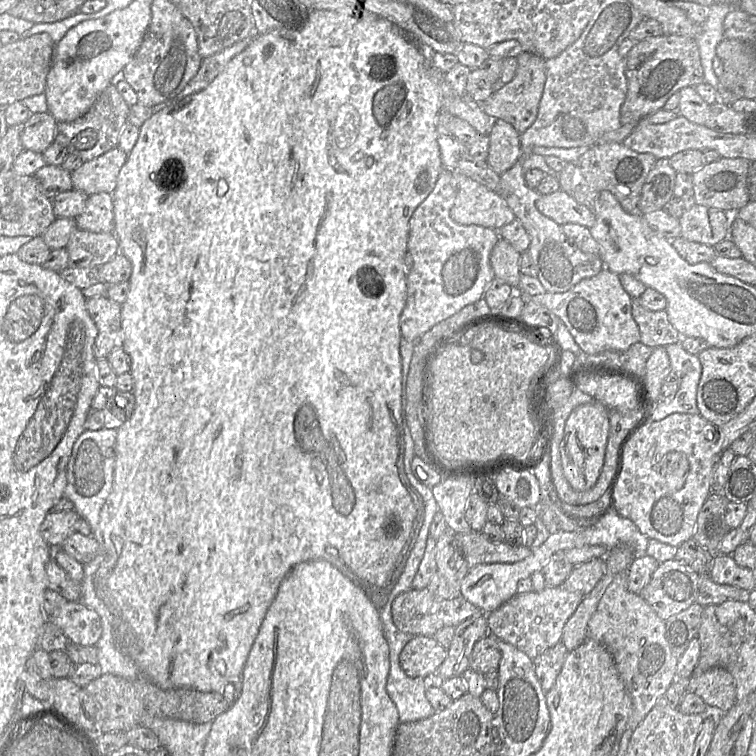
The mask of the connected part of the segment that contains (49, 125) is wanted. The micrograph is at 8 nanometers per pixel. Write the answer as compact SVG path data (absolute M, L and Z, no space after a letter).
M49 112L32 113L21 132L24 149L43 153L55 140L56 127L57 121Z

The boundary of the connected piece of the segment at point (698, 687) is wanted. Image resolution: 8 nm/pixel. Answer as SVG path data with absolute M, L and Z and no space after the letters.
M722 667L710 668L698 677L692 675L688 680L687 691L698 695L707 706L717 706L723 712L736 702L734 678Z

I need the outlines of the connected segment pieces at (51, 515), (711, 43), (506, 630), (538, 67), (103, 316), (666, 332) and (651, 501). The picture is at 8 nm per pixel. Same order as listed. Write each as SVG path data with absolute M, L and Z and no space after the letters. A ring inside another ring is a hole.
M74 509L60 512L49 511L40 526L40 533L53 549L61 548L64 541L76 531L75 524L79 518L81 517Z
M717 3L709 6L709 14L699 26L699 33L695 38L704 72L704 82L713 86L715 90L719 78L714 73L712 62L716 56L717 45L724 39L724 19L734 8L738 8L734 3Z
M563 585L546 586L541 592L517 593L498 609L487 614L488 634L515 646L533 660L561 641L564 626L583 597L579 592L568 591Z
M524 51L516 59L517 70L512 81L502 86L484 102L479 104L488 116L508 122L521 135L536 120L539 102L546 82L546 60L539 55Z
M91 297L86 299L86 308L98 329L94 355L107 359L113 350L122 347L121 304L108 297Z
M632 298L632 316L639 327L640 342L646 346L665 347L687 337L670 323L665 310L650 311L641 304L639 298Z
M673 413L659 421L650 420L636 431L624 449L623 468L614 491L614 510L633 521L648 538L678 547L694 535L698 514L712 492L713 471L722 452L719 427L699 413ZM669 452L681 452L689 462L685 484L680 489L671 489L661 475L662 460Z

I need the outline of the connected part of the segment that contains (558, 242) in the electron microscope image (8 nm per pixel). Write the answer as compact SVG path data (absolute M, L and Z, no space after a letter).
M523 156L504 174L501 175L498 194L507 203L521 222L531 239L527 250L537 270L538 278L547 292L563 293L581 280L591 278L604 269L600 256L587 254L569 242L562 226L543 215L536 206L541 194L531 189L525 179Z

